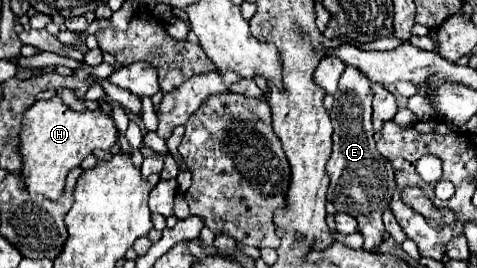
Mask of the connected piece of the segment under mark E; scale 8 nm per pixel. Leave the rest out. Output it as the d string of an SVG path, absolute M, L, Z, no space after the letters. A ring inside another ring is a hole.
M346 68L340 76L330 118L334 124L334 148L326 164L326 172L330 176L328 200L336 210L344 210L350 216L356 214L360 232L364 236L364 248L374 252L384 242L382 214L390 206L392 194L396 190L396 174L392 164L376 150L376 142L372 138L372 90L368 80L364 80L356 68Z

